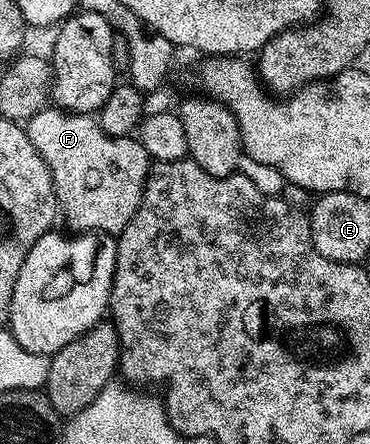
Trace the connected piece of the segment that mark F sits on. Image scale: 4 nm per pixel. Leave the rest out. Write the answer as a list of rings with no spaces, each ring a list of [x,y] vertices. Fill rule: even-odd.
[[[49,105],[27,119],[26,130],[34,149],[38,149],[42,161],[46,161],[50,169],[52,187],[56,190],[56,201],[62,212],[62,219],[73,227],[71,230],[76,233],[101,231],[99,234],[104,237],[119,236],[126,225],[130,225],[134,213],[140,208],[144,186],[148,180],[150,160],[139,138],[107,135],[100,128],[95,114],[77,115],[74,111],[62,111],[55,105]]]

